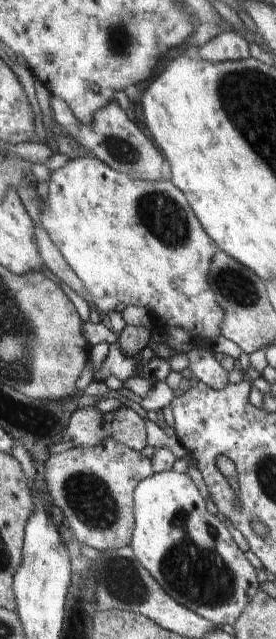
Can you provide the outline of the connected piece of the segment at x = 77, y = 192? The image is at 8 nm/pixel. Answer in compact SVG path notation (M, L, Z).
M88 156L71 159L64 168L53 171L49 181L35 187L44 229L86 286L101 315L116 310L117 304L144 306L153 321L156 319L154 330L169 336L171 328L182 328L190 335L191 347L212 350L214 338L222 335L226 318L208 283L217 246L205 232L187 197L171 180L137 180L113 170L95 156Z

